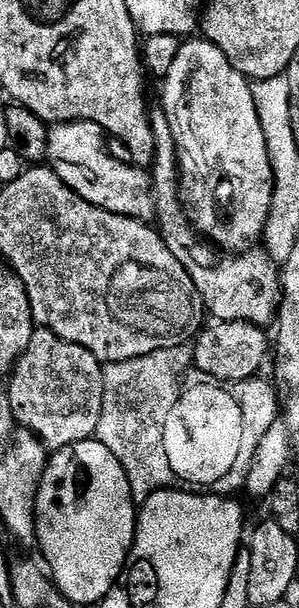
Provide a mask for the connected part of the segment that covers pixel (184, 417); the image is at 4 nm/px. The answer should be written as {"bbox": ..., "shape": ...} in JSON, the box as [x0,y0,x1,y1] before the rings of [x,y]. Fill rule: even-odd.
{"bbox":[95,344,278,504],"shape":[[[185,344],[150,352],[125,362],[104,366],[102,416],[95,437],[122,464],[132,489],[132,501],[142,504],[156,490],[187,490],[201,494],[232,496],[244,490],[254,452],[266,432],[278,420],[278,394],[261,380],[219,382],[194,364],[194,350]]]}

